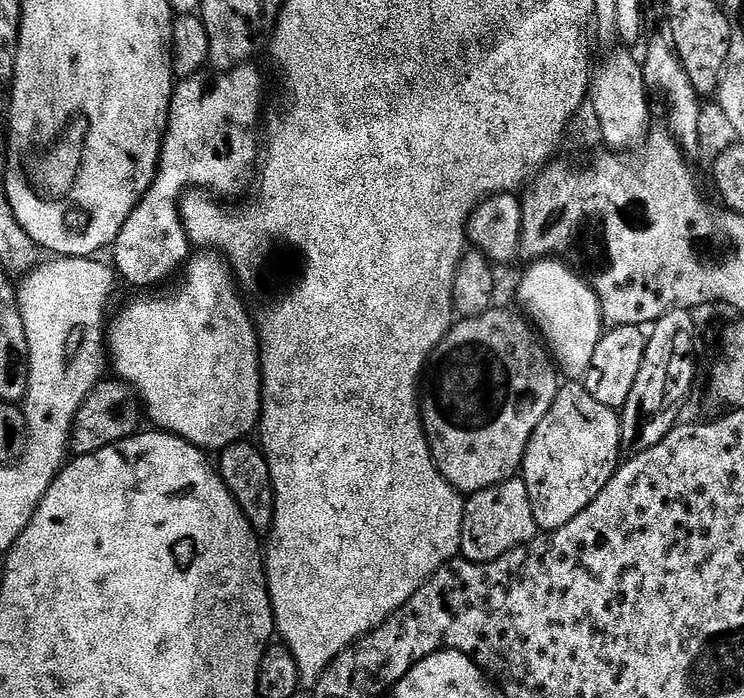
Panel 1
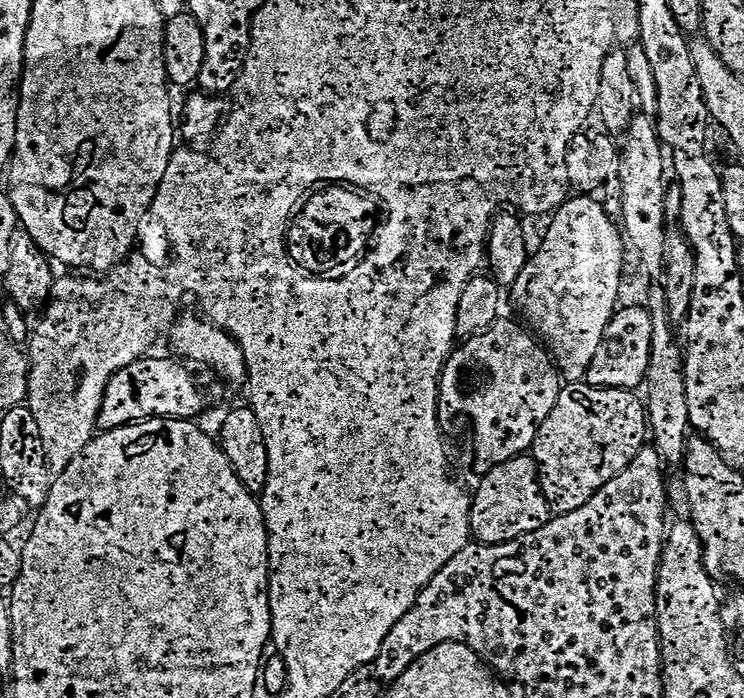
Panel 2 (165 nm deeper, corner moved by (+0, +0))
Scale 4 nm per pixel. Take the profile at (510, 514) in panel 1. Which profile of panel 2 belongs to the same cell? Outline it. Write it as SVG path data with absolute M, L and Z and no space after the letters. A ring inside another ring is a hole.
M531 455L517 456L510 462L499 464L481 480L484 481L475 493L480 499L480 508L488 508L488 516L492 516L492 508L504 516L504 520L500 520L500 524L504 524L504 536L510 537L513 542L543 533L553 519L554 508L544 492L540 466Z

